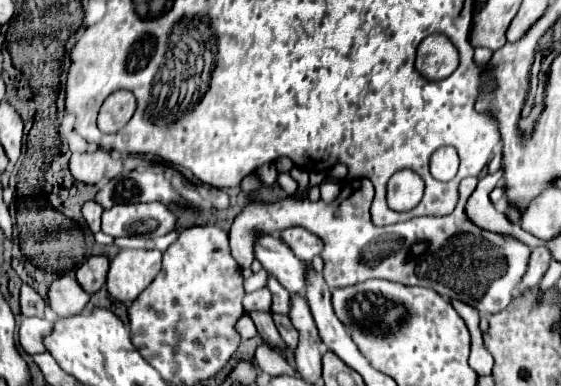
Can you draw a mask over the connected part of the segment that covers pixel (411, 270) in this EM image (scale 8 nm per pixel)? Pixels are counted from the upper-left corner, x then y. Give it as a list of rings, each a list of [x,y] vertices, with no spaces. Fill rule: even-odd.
[[[294,166],[290,175],[299,189],[295,195],[275,203],[263,203],[251,197],[263,183],[257,183],[257,175],[247,175],[241,181],[241,191],[247,195],[247,205],[235,217],[229,231],[229,245],[235,261],[241,268],[250,268],[255,259],[253,244],[257,235],[273,235],[287,227],[305,227],[323,241],[323,277],[331,289],[361,283],[365,279],[387,279],[405,285],[421,285],[435,289],[447,299],[457,299],[477,311],[499,313],[503,311],[529,265],[529,247],[513,235],[493,233],[477,227],[465,215],[465,205],[477,187],[477,177],[467,177],[459,185],[459,203],[447,217],[411,219],[407,223],[395,223],[389,227],[375,227],[369,219],[369,207],[373,201],[373,185],[369,179],[347,181],[339,197],[333,203],[311,203],[305,197],[309,172]],[[305,197],[305,199],[295,199]],[[381,251],[393,251],[381,261]]]

